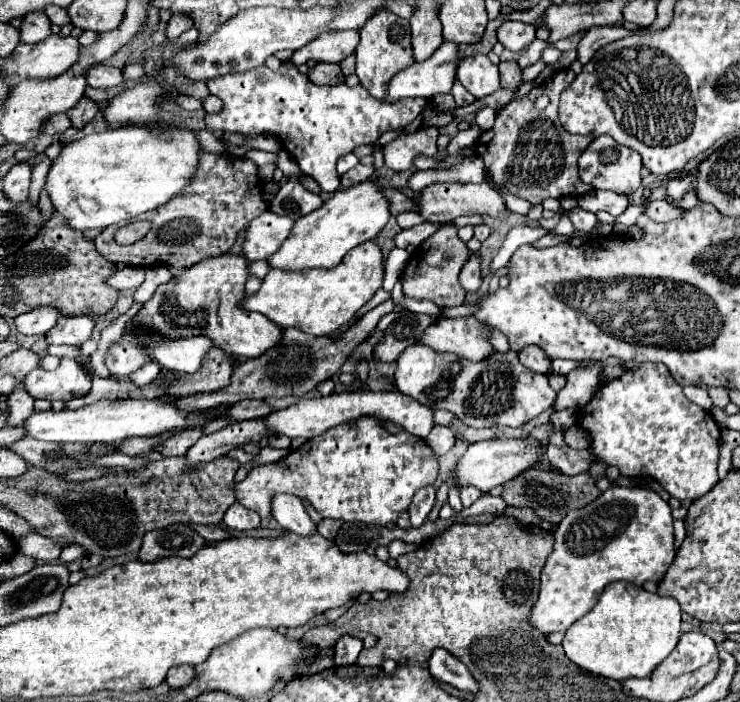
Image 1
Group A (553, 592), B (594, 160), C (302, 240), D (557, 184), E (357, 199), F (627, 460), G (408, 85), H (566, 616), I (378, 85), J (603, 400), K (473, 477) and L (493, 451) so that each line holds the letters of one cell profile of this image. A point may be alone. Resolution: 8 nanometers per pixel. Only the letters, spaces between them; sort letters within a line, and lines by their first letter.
A H
B
C E
D
F J
G
I
K L

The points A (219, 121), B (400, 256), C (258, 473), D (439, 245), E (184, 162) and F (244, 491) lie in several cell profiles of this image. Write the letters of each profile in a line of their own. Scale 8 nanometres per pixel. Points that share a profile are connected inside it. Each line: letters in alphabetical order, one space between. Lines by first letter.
A
B
C F
D
E

